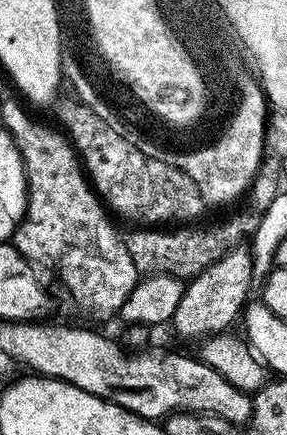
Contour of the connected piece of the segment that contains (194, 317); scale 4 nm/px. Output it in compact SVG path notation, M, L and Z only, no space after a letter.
M244 246L232 248L225 256L204 269L200 276L185 283L182 302L178 302L178 310L174 310L170 328L180 336L193 336L196 342L227 333L231 329L228 327L243 313L255 278L251 251Z

